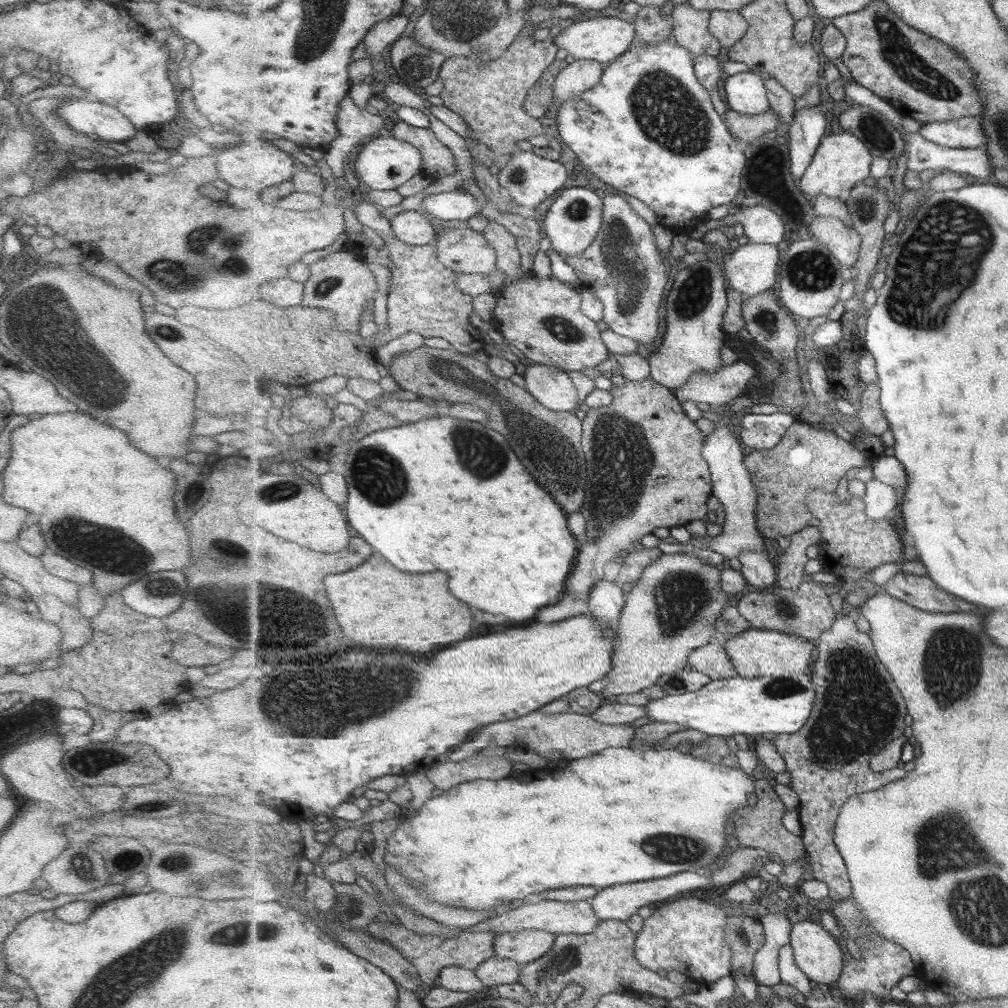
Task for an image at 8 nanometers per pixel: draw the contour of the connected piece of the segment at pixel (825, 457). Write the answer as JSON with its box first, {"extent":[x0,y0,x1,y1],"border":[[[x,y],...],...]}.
{"extent":[745,419,873,540],"border":[[[800,419],[789,428],[775,448],[759,453],[753,451],[748,455],[745,466],[758,492],[757,526],[762,536],[769,540],[779,536],[791,538],[814,525],[814,516],[808,504],[809,492],[825,490],[833,494],[839,489],[841,478],[851,468],[869,466],[873,469],[873,463],[869,463],[867,455],[853,447],[849,441],[843,440],[831,430],[819,431]]]}

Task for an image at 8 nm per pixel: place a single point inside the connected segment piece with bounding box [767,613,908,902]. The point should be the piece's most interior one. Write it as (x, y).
(859, 710)

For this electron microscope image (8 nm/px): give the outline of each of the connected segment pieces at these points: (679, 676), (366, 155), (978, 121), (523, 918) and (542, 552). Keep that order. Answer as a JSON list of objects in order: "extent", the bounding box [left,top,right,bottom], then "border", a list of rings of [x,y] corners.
[{"extent":[656,667,712,695],"border":[[[688,667],[680,671],[664,674],[657,680],[656,684],[667,695],[678,695],[687,692],[697,692],[707,686],[711,681],[712,678],[710,676]]]},{"extent":[355,137,422,190],"border":[[[396,137],[374,138],[366,144],[355,158],[358,178],[366,183],[371,190],[395,190],[409,182],[413,176],[422,173],[422,151],[413,144]]]},{"extent":[919,116,987,148],"border":[[[976,116],[924,124],[919,134],[929,142],[949,148],[981,148],[987,145],[983,120],[983,116]]]},{"extent":[483,899,601,935],"border":[[[532,899],[531,901],[519,903],[509,910],[501,911],[494,917],[485,918],[483,924],[485,924],[485,930],[497,934],[523,932],[524,930],[543,930],[557,935],[585,935],[591,934],[601,924],[601,920],[587,900],[559,902],[557,900]]]},{"extent":[341,410,579,622],"border":[[[442,410],[441,414],[428,419],[389,427],[361,438],[348,450],[341,470],[348,483],[349,501],[346,505],[346,515],[351,522],[352,531],[365,538],[377,552],[381,552],[393,566],[401,568],[403,572],[433,572],[433,570],[447,572],[451,574],[451,592],[459,600],[477,606],[485,613],[503,614],[508,620],[519,620],[519,622],[535,618],[543,608],[555,606],[563,599],[568,576],[572,574],[576,565],[579,540],[573,535],[572,530],[569,530],[563,508],[551,498],[551,494],[547,494],[533,480],[533,476],[525,470],[525,466],[509,446],[509,441],[497,429],[477,421],[455,418]]]}]

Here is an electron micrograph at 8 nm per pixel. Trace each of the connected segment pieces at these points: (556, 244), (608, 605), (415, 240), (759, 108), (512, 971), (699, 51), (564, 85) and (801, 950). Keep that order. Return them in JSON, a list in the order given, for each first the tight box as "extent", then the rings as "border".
[{"extent":[543,186,603,258],"border":[[[586,186],[563,190],[549,208],[543,224],[545,234],[551,240],[551,248],[567,258],[582,255],[582,252],[591,246],[602,227],[603,219],[603,196]]]},{"extent":[589,580,626,633],"border":[[[602,580],[591,591],[589,598],[590,616],[600,624],[608,626],[610,630],[618,633],[620,618],[626,606],[626,598],[623,598],[621,584]]]},{"extent":[389,211,436,247],"border":[[[405,211],[389,220],[399,240],[418,247],[433,245],[436,238],[434,224],[419,211]]]},{"extent":[724,70,771,115],"border":[[[749,70],[728,76],[724,90],[728,105],[737,112],[758,115],[771,108],[765,79],[759,73]]]},{"extent":[474,957,523,988],"border":[[[494,957],[483,962],[474,972],[486,988],[498,988],[503,984],[519,983],[521,968],[523,966],[519,965],[515,960]]]},{"extent":[671,2,723,59],"border":[[[687,2],[673,8],[671,16],[674,42],[689,49],[695,56],[712,55],[720,59],[718,53],[723,45],[710,30],[712,11],[697,11]]]},{"extent":[554,60,606,104],"border":[[[575,60],[559,74],[556,80],[554,98],[565,104],[574,96],[591,90],[605,74],[606,65],[593,60]]]},{"extent":[790,920,844,986],"border":[[[810,920],[793,924],[790,946],[795,952],[798,968],[811,980],[823,986],[831,986],[840,980],[844,972],[843,950],[837,944],[837,937],[831,935],[821,924]]]}]

